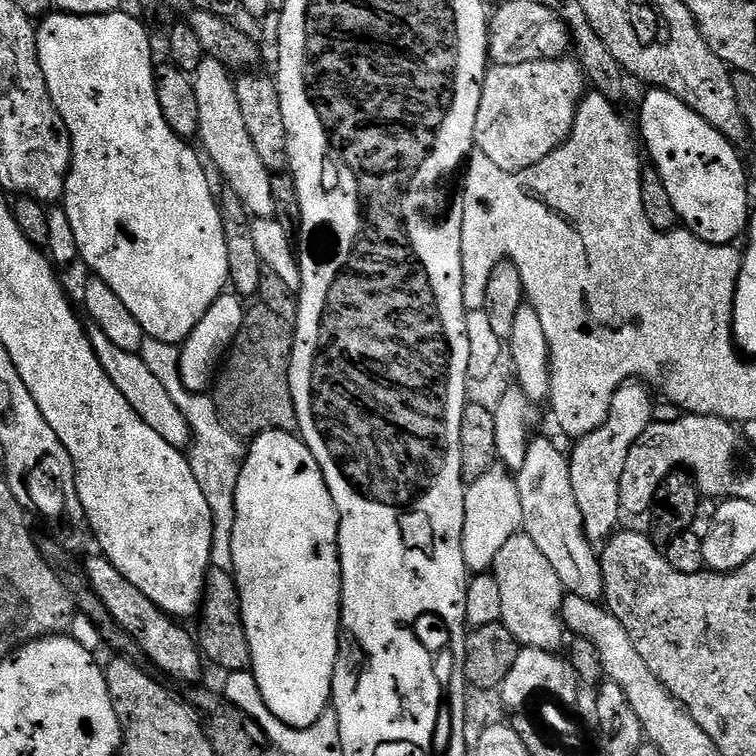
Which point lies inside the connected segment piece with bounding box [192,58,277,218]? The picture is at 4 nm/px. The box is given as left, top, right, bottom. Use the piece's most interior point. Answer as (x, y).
(222, 130)

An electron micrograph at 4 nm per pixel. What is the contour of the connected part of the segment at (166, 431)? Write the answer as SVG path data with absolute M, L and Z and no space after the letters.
M95 326L88 328L88 337L94 346L94 354L98 354L98 362L102 362L102 370L106 370L106 374L110 374L110 382L122 390L122 398L134 406L138 418L142 418L142 422L146 422L146 426L150 426L150 430L155 430L161 438L166 438L170 446L187 449L193 441L192 428L186 422L182 410L174 406L174 398L166 394L166 386L154 378L154 373L147 368L146 362L142 362L137 353L118 350L118 346L114 346L114 342L110 342L110 338L106 338L106 334L102 334L102 330Z

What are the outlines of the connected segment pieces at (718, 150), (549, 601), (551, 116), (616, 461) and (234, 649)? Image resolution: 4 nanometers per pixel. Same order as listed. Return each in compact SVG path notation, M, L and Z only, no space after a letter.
M652 88L645 94L644 101L640 104L638 132L646 152L648 147L648 152L652 155L651 163L666 186L666 194L670 194L670 202L674 206L679 223L687 231L711 244L732 244L739 236L741 239L750 224L747 176L749 173L742 156L740 160L739 154L736 153L737 145L727 140L717 128L707 124L694 110L690 110L686 102L660 88Z
M526 534L512 536L510 542L498 550L498 558L492 563L490 572L496 577L498 591L502 593L500 623L514 634L516 641L525 648L542 648L547 652L563 649L566 629L562 613L566 589L546 554L534 546L534 538Z
M575 59L539 60L526 62L518 66L502 66L497 64L489 67L484 76L482 98L478 102L478 118L474 122L476 135L475 147L498 170L521 172L546 158L555 148L568 139L576 126L576 112L580 109L580 101L586 95L586 77L583 68Z
M629 382L622 385L614 394L606 422L602 422L602 426L598 426L590 434L579 437L573 443L576 445L573 446L572 452L570 451L568 456L570 482L574 486L574 498L578 502L578 510L582 514L584 532L589 540L593 542L607 541L608 537L617 531L618 525L616 523L619 522L620 516L622 517L622 509L620 507L622 469L626 467L626 458L630 454L634 442L638 442L638 438L642 438L642 434L654 422L652 396L643 387L647 388L640 382Z
M209 567L208 574L204 578L204 599L199 620L198 643L201 653L209 665L217 664L218 667L224 668L225 673L246 672L251 669L252 655L242 618L240 591L236 585L236 577L231 572Z

